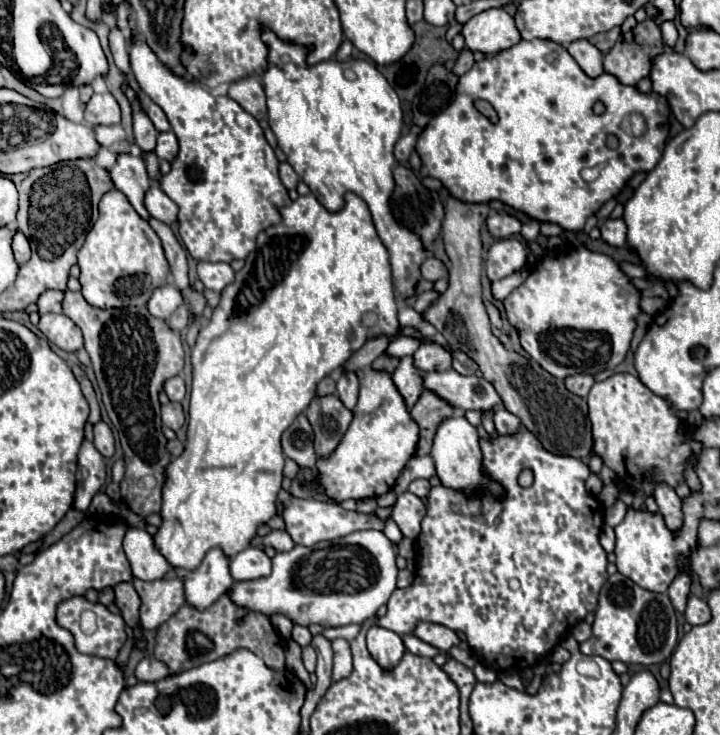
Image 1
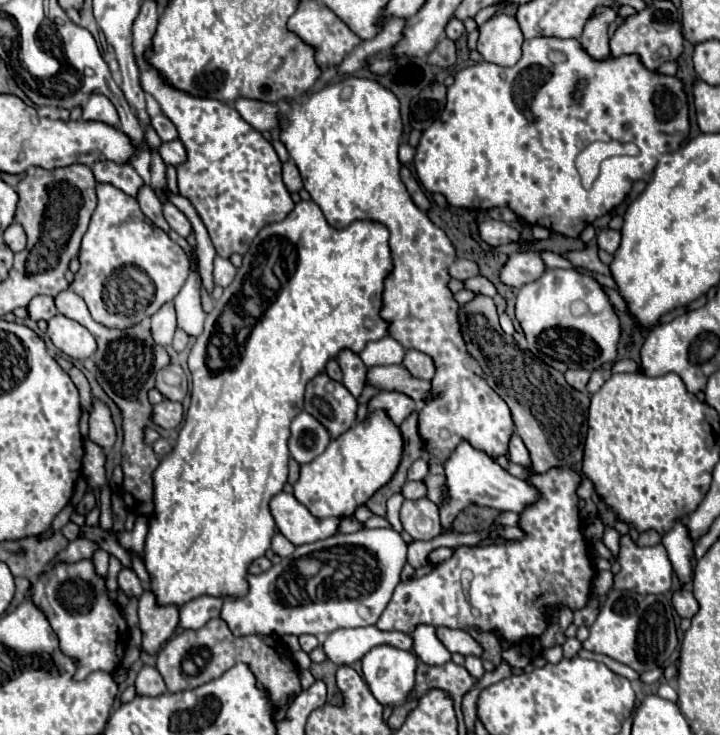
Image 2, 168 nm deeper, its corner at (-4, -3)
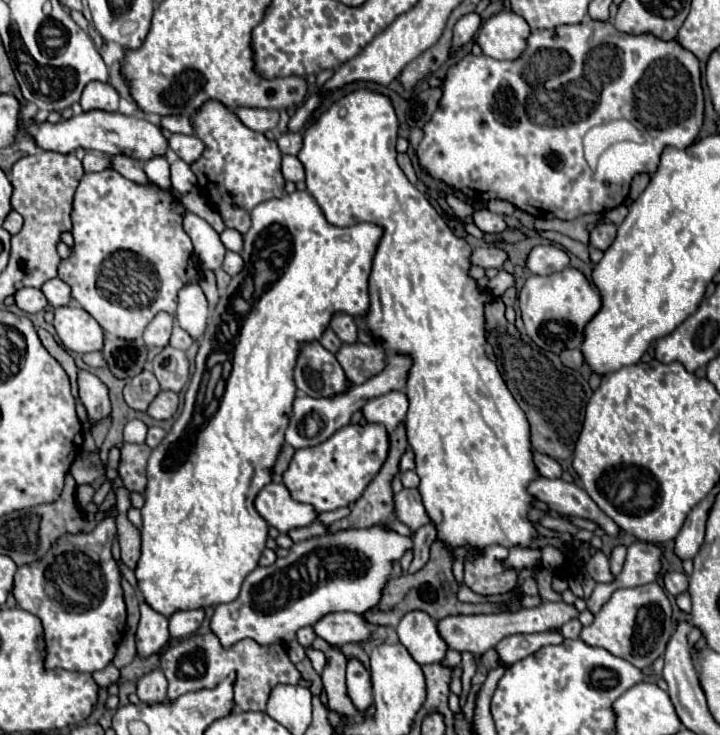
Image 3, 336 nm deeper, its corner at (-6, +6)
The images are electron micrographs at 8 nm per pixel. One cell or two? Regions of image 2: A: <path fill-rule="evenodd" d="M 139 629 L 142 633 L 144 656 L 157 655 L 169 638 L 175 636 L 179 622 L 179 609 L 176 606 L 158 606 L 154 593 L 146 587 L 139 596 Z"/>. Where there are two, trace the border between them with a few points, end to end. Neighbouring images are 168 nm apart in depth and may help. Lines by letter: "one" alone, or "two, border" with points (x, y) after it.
A: one

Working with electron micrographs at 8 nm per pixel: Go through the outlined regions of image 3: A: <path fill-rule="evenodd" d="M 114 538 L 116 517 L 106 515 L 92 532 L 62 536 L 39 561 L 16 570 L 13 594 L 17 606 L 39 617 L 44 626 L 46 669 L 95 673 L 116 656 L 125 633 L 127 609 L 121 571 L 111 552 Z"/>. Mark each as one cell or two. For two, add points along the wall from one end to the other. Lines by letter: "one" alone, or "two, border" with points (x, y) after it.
A: one

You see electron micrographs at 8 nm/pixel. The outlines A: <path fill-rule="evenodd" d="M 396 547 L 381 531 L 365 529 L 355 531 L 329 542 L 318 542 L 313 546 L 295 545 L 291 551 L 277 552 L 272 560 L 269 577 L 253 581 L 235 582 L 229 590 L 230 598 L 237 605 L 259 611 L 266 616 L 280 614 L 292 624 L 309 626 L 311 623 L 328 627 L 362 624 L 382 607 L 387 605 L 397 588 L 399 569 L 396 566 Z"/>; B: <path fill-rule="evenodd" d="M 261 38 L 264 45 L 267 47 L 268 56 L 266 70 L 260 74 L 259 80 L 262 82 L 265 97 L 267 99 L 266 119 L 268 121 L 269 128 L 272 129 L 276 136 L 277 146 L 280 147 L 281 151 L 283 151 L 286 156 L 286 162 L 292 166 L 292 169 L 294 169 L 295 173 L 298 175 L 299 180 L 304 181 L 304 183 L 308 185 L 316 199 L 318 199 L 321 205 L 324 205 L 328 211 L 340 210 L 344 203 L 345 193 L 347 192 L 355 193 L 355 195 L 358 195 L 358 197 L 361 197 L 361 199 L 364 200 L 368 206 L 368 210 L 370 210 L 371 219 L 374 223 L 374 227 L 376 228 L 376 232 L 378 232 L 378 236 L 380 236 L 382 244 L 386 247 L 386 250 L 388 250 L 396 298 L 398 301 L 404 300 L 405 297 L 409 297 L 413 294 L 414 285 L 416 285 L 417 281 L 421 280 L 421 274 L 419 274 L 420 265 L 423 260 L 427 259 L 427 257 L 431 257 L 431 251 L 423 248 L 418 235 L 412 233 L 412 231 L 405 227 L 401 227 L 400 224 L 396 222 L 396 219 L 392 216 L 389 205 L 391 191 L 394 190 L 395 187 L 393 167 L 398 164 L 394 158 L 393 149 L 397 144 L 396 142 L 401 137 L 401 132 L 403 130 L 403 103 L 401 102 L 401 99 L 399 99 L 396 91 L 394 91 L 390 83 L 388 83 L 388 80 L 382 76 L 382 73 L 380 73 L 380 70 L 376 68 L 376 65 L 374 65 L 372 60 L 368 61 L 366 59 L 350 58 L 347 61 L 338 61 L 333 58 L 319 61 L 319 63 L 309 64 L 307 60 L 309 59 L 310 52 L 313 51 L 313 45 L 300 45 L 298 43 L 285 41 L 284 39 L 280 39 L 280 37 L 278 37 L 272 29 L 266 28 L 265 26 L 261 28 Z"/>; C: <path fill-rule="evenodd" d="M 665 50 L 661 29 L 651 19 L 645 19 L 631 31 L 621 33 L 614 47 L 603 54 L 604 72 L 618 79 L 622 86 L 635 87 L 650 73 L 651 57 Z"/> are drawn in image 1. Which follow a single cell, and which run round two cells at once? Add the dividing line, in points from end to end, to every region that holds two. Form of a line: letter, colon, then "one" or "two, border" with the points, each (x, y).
A: one
B: one
C: one

